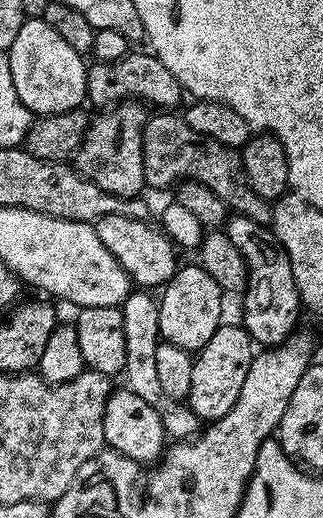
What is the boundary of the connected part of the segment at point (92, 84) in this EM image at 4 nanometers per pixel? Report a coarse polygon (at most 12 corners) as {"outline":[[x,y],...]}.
{"outline":[[154,53],[87,68],[99,109],[142,101],[175,109],[185,92]]}

